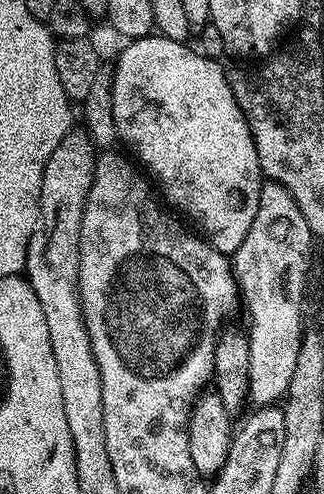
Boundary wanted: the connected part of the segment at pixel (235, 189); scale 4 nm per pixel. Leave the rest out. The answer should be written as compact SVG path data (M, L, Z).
M152 32L148 34L146 38L132 38L124 46L127 47L120 52L119 59L115 62L115 70L113 69L113 73L111 74L113 124L115 125L118 141L120 143L124 142L124 144L128 146L126 149L134 155L138 165L146 171L150 181L154 183L157 190L157 185L159 185L160 191L158 190L158 193L161 195L161 198L161 193L163 193L164 199L162 198L162 201L166 203L168 207L176 206L176 208L180 210L178 213L182 215L182 217L186 219L186 221L190 223L200 235L202 235L205 241L207 241L218 254L234 256L237 252L237 248L241 248L245 236L249 236L249 228L253 224L253 216L257 216L259 190L263 187L265 179L262 170L259 168L257 148L253 144L253 136L249 132L249 124L245 120L245 116L242 114L241 108L237 104L237 100L234 99L231 86L228 82L228 75L225 73L225 70L223 72L222 68L219 67L220 63L216 61L216 59L206 58L205 55L199 53L198 49L191 47L190 50L190 45L188 45L187 42L169 40L158 32Z

